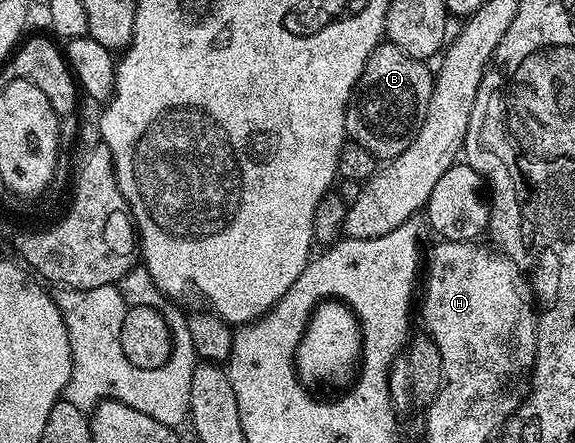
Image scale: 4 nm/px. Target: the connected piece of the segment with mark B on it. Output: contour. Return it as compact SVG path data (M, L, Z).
M381 44L366 60L366 68L356 82L356 89L352 91L352 101L344 112L344 129L347 137L353 142L362 144L366 152L370 152L378 160L397 158L418 136L422 124L426 120L426 112L432 95L433 71L428 71L429 63L419 58L411 58L402 48L391 44Z

